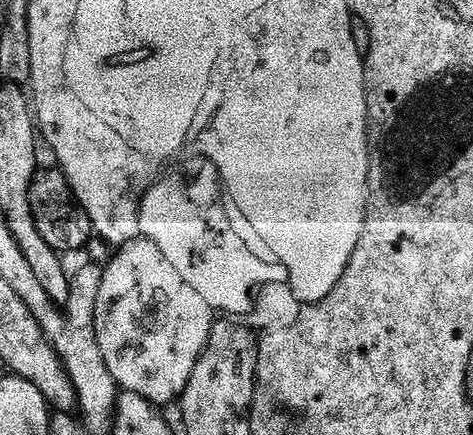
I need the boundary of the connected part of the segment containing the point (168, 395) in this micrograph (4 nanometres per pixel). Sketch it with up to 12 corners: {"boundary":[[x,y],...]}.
{"boundary":[[151,244],[102,268],[96,341],[123,391],[182,400],[212,309]]}

